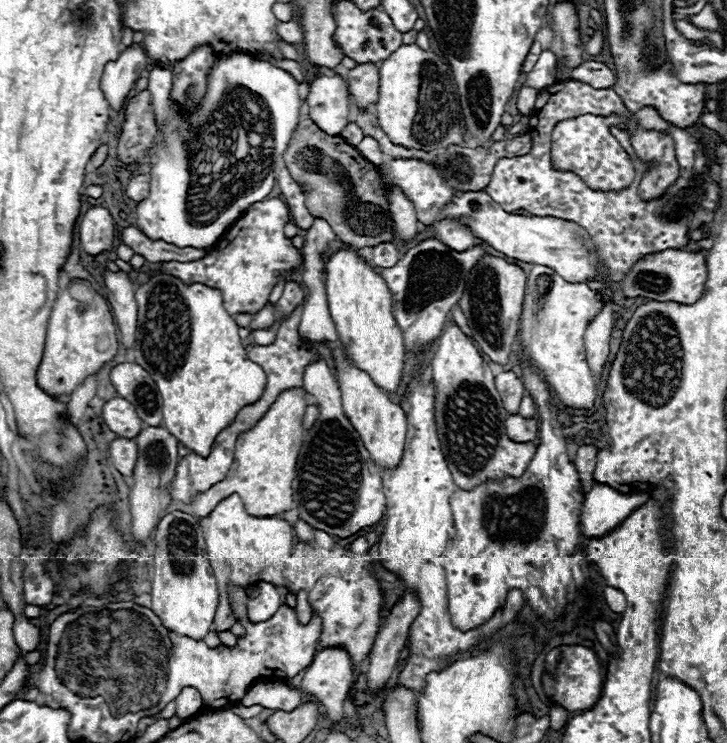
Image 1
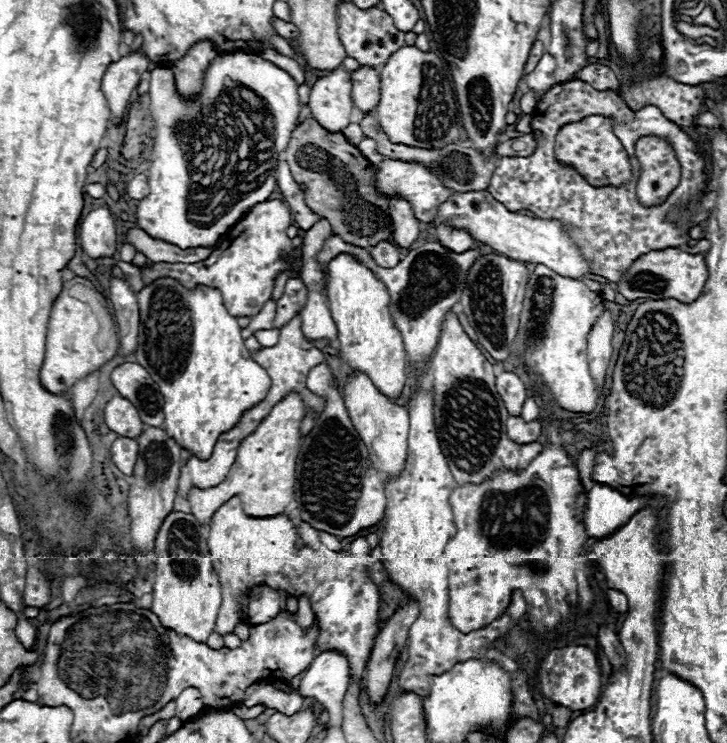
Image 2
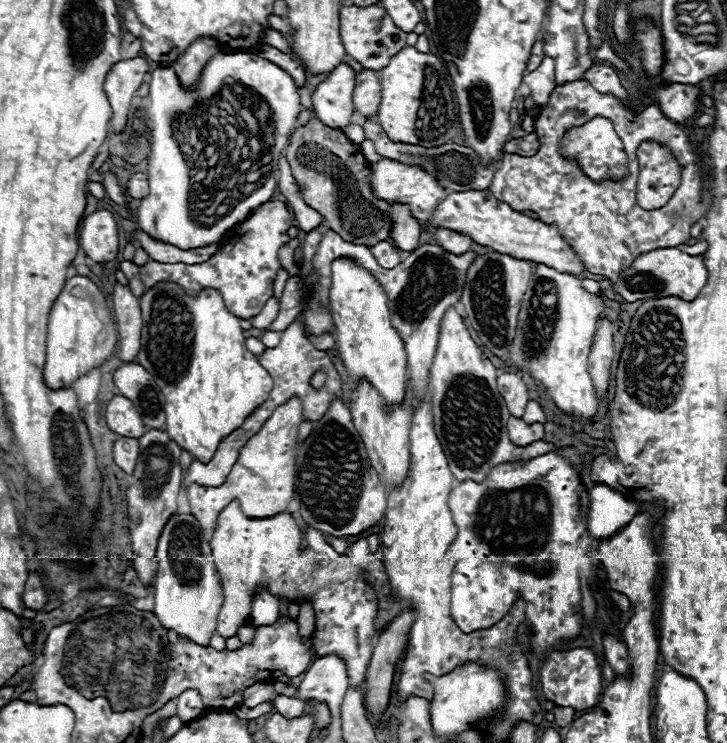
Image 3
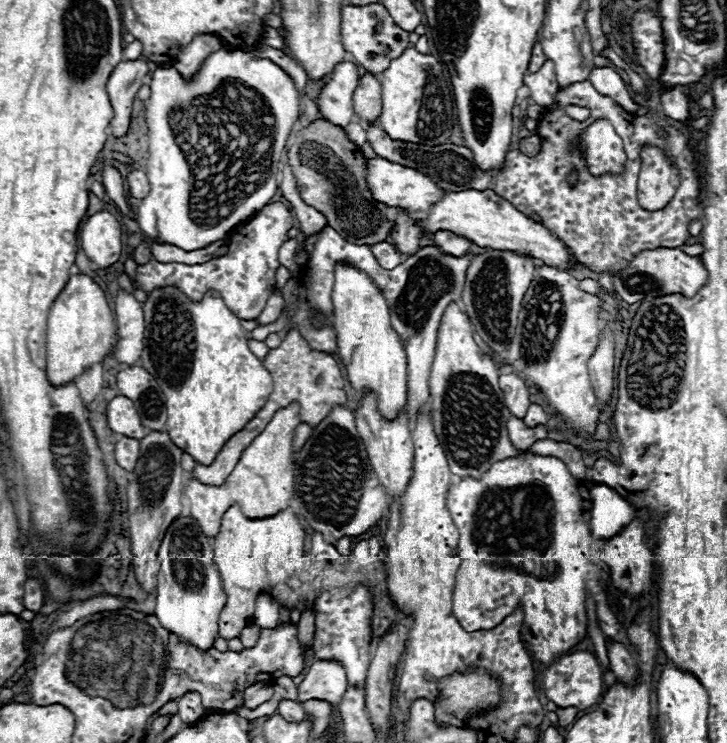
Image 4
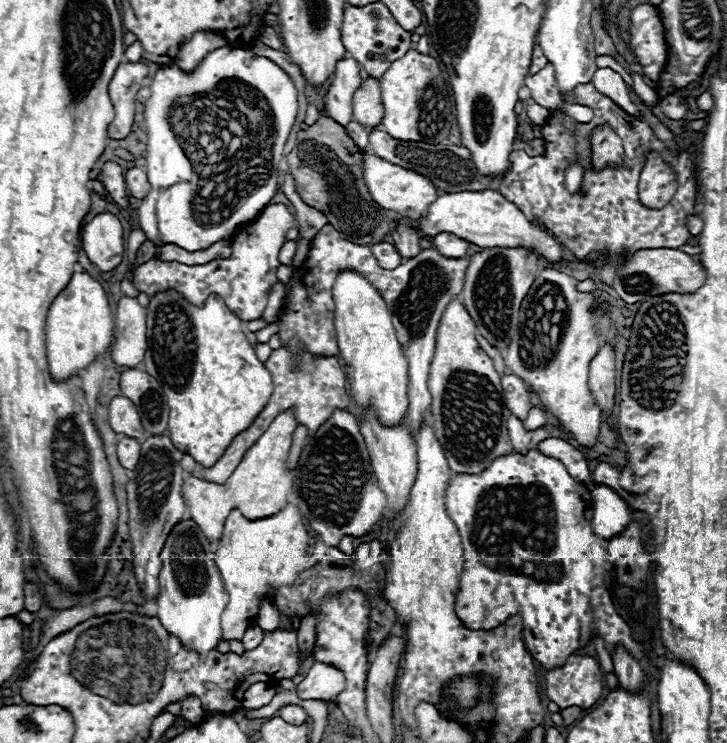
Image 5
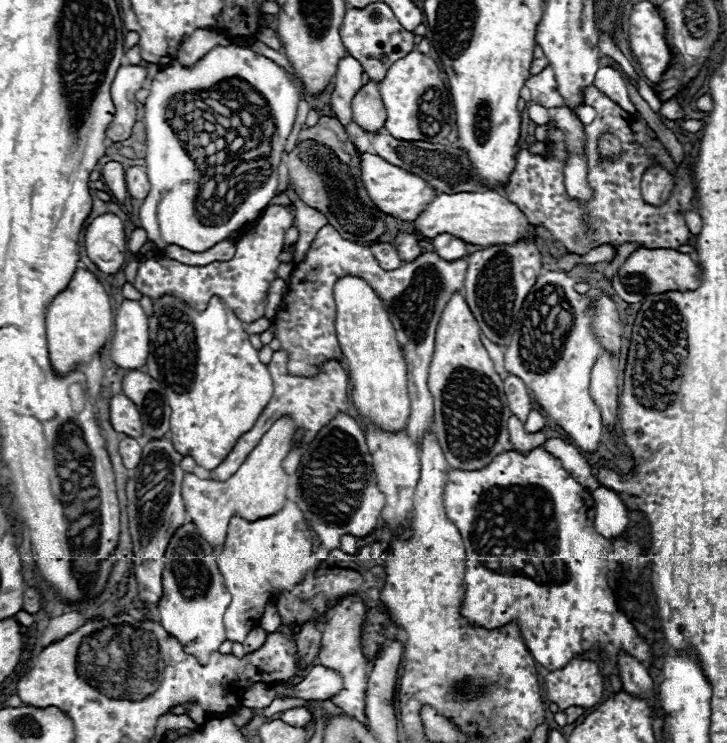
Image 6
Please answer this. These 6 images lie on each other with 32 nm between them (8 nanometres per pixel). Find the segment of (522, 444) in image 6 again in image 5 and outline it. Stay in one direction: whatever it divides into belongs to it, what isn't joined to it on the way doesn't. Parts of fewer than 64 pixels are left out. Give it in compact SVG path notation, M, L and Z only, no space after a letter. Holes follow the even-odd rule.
M516 416L508 418L508 434L510 434L510 442L514 446L516 452L526 454L528 450L532 450L540 440L548 438L546 428L538 428L538 430L526 430L522 420L518 420Z

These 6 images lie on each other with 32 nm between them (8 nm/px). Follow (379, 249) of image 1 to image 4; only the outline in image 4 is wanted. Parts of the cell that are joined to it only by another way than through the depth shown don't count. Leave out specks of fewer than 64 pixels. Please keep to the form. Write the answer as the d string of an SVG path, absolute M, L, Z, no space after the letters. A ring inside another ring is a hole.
M380 242L376 246L370 246L370 250L372 250L374 258L378 260L378 264L388 270L396 268L402 262L402 254L396 250L396 246L392 246L388 242Z

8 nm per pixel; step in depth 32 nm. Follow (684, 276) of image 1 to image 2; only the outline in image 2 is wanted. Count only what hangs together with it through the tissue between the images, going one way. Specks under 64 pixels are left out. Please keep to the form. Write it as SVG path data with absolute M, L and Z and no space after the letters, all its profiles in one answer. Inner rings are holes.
M666 248L666 250L656 250L640 256L620 278L618 292L626 300L636 300L636 298L648 298L648 300L668 300L674 298L678 302L694 302L708 280L708 270L704 262L704 254L688 254L678 248Z

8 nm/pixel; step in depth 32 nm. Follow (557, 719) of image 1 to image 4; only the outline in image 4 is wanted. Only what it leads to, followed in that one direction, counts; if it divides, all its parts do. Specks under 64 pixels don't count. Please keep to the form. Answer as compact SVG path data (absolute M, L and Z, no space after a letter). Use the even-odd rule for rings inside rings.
M558 708L556 716L558 716L558 726L568 726L576 720L578 710L576 708Z

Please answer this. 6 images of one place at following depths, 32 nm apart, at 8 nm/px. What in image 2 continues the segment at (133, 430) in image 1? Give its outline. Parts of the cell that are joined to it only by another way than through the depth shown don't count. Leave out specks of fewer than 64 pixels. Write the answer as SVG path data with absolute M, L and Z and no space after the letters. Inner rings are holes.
M114 396L110 402L106 402L104 422L108 424L108 428L112 432L116 432L118 436L124 436L124 438L138 438L144 430L144 424L142 424L136 408L132 406L132 402L128 402L122 396Z

